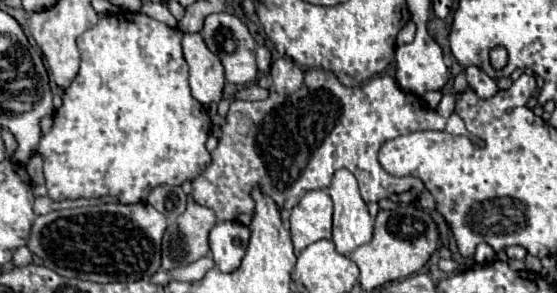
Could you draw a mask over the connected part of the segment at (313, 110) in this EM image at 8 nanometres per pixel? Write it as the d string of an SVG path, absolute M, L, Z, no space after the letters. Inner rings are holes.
M318 68L308 70L304 86L292 96L280 96L276 92L270 92L270 96L260 102L236 100L230 104L226 124L222 126L224 134L218 148L212 152L212 164L202 176L198 176L198 180L194 180L194 200L200 206L212 208L220 222L232 220L250 226L254 218L254 198L250 192L254 188L260 188L268 198L272 198L280 210L290 210L306 192L328 188L332 174L340 168L348 168L356 176L364 202L378 202L382 198L396 198L396 202L402 202L402 196L408 194L412 194L412 198L416 200L424 192L424 184L418 178L394 178L384 172L384 168L378 164L378 148L386 140L418 130L442 130L454 135L466 135L473 144L484 146L483 140L472 136L466 130L458 114L442 118L436 110L420 106L418 98L402 92L398 82L388 74L368 80L368 84L346 88L332 72Z

